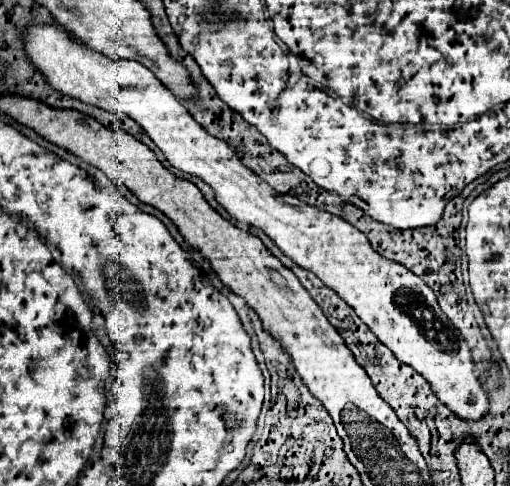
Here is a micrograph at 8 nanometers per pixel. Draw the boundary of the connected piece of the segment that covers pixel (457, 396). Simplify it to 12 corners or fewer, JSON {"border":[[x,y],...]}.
{"border":[[26,28],[50,86],[136,120],[314,272],[458,418],[490,400],[420,276],[270,190],[146,66]]}

